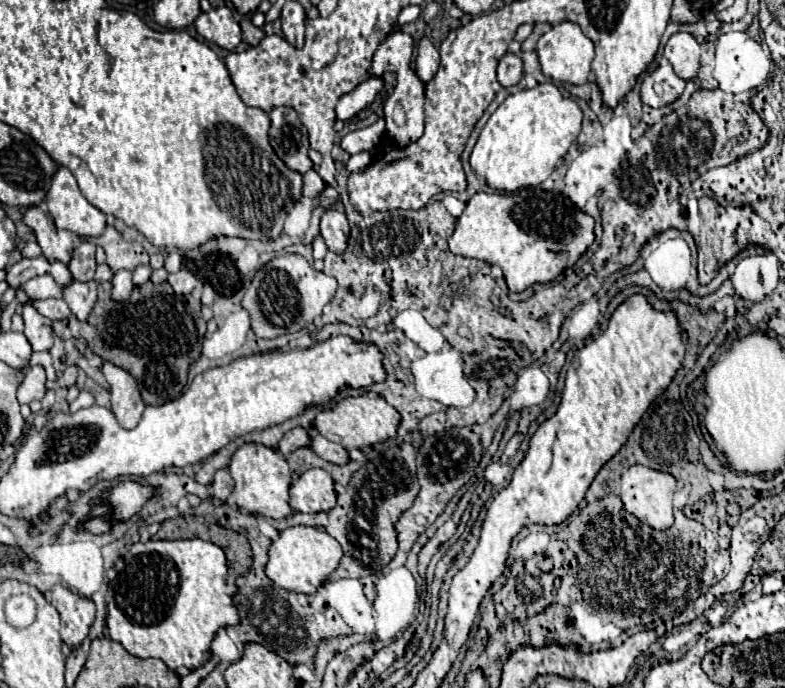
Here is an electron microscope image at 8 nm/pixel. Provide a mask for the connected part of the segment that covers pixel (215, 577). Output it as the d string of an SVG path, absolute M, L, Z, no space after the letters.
M149 540L137 542L127 552L125 568L109 582L107 628L111 640L119 642L137 658L159 658L171 670L195 670L209 658L211 642L219 628L239 624L239 612L233 598L227 594L227 558L213 542L193 540Z

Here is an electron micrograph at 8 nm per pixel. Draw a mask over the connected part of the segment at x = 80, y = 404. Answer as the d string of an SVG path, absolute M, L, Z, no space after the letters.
M81 392L73 402L71 402L71 414L75 414L77 410L81 410L81 408L89 408L89 406L93 406L95 404L95 400L93 400L93 396L89 394L89 392Z

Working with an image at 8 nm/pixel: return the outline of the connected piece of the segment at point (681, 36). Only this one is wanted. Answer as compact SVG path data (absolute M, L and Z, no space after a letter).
M679 32L669 38L663 56L671 62L675 74L683 80L693 80L699 72L699 44L691 34Z

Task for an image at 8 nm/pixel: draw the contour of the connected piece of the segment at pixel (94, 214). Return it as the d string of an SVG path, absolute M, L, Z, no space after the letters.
M59 166L45 204L59 230L69 230L91 238L101 236L107 226L105 214L85 200L77 180L65 166Z

